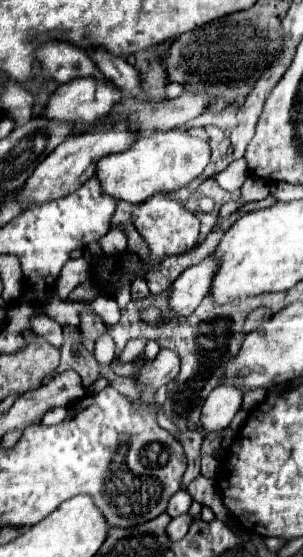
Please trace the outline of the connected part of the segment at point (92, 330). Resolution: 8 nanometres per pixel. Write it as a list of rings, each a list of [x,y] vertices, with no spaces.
[[[87,304],[85,310],[81,312],[81,326],[79,326],[79,330],[81,330],[83,336],[87,336],[87,338],[91,338],[91,340],[97,340],[101,334],[107,332],[107,326],[101,322],[99,316],[95,316],[95,314],[91,312],[91,306]]]

